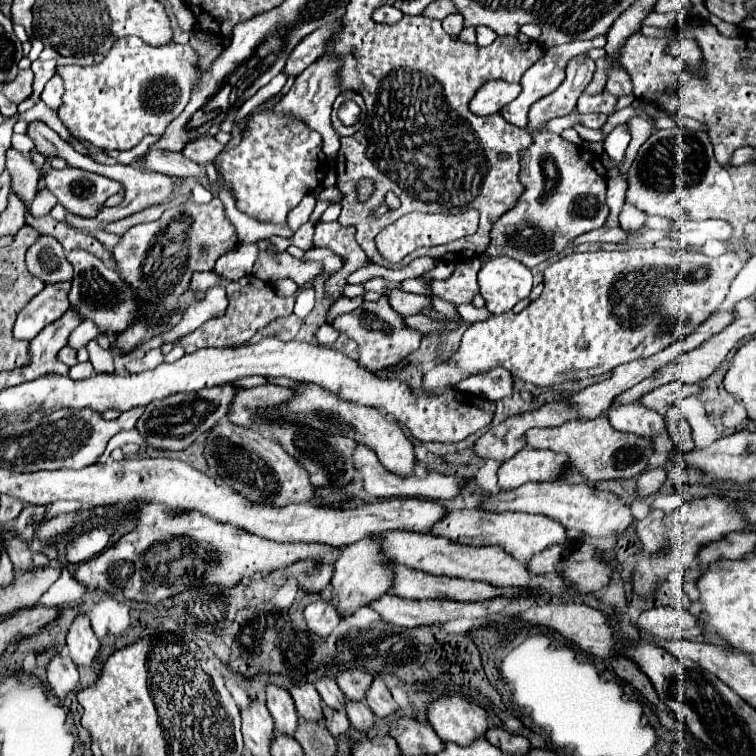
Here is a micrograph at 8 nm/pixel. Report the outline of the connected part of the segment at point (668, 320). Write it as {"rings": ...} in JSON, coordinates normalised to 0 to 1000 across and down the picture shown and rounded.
{"rings":[[[835,328],[835,331],[811,331],[811,333],[771,333],[771,336],[753,336],[747,341],[739,341],[734,344],[731,349],[726,349],[721,354],[721,384],[718,389],[702,399],[692,413],[687,415],[679,415],[679,413],[671,413],[668,418],[649,418],[644,421],[642,426],[628,426],[623,429],[612,447],[610,447],[610,458],[607,463],[594,471],[589,479],[573,484],[567,492],[560,495],[560,508],[557,508],[557,521],[586,521],[589,516],[597,516],[602,508],[607,508],[610,503],[626,497],[626,495],[636,495],[636,492],[644,492],[644,489],[652,489],[657,484],[663,487],[671,487],[681,500],[689,500],[694,505],[702,505],[708,511],[734,511],[734,508],[742,508],[742,505],[750,505],[750,503],[771,503],[771,500],[784,500],[784,497],[798,497],[808,489],[813,489],[816,484],[821,481],[829,481],[835,476],[843,476],[843,474],[858,474],[869,466],[874,466],[877,460],[882,460],[885,455],[893,455],[896,450],[911,444],[914,439],[919,439],[954,402],[956,397],[962,394],[964,389],[964,381],[967,381],[967,373],[972,370],[972,365],[978,362],[978,357],[985,352],[988,347],[988,333],[983,333],[983,339],[978,339],[978,333],[959,333],[956,339],[948,339],[948,341],[938,341],[927,333],[914,333],[914,331],[893,331],[893,328]]]}

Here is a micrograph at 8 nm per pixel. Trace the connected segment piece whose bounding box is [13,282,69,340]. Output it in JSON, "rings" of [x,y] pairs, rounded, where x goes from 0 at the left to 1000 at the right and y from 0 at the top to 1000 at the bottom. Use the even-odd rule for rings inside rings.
{"rings":[[[91,373],[75,378],[60,378],[41,399],[25,413],[17,429],[17,444],[22,450],[44,450],[62,429],[73,426],[91,407],[89,399]]]}

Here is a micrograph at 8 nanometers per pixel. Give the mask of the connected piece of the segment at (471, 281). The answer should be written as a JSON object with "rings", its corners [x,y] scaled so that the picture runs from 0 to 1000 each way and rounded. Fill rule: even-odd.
{"rings":[[[634,341],[620,347],[602,349],[599,362],[591,370],[570,370],[565,381],[573,392],[581,392],[599,402],[623,402],[626,394],[634,389],[631,378],[631,360],[636,354]]]}

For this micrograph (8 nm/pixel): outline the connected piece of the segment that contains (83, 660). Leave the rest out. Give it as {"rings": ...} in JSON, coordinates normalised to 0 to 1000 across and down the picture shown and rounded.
{"rings":[[[118,815],[99,817],[89,839],[89,854],[91,854],[91,868],[102,881],[112,881],[123,876],[123,870],[131,862],[131,847],[120,833]]]}

